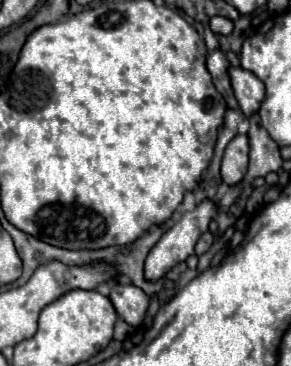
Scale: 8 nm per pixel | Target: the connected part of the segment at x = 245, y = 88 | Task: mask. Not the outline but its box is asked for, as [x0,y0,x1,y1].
[230,66,264,118]

